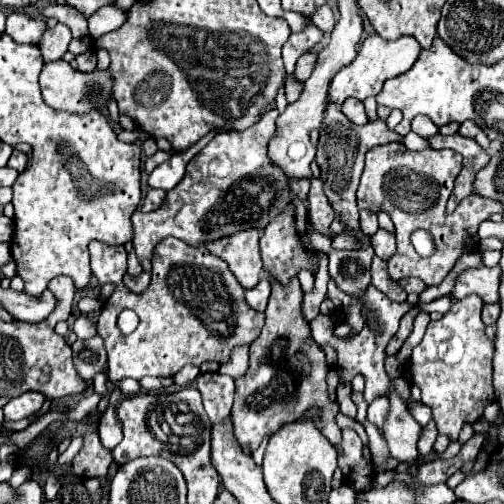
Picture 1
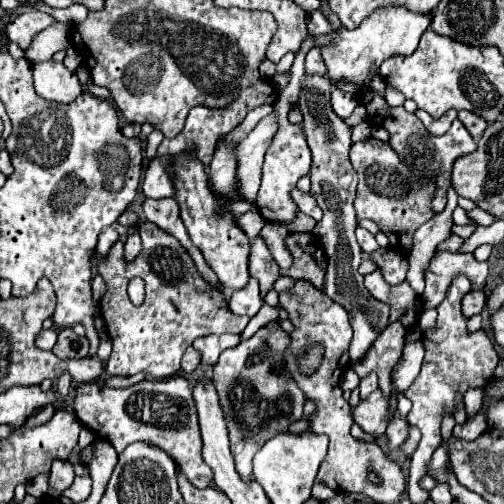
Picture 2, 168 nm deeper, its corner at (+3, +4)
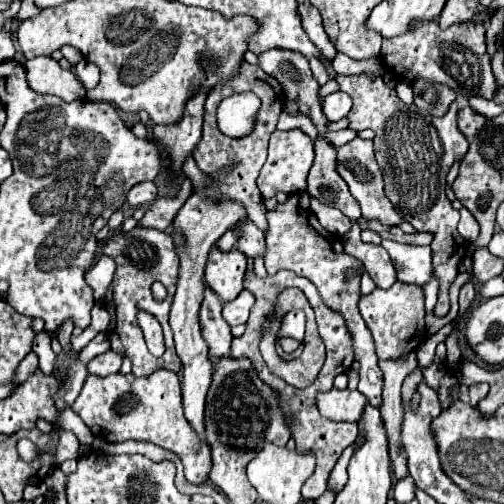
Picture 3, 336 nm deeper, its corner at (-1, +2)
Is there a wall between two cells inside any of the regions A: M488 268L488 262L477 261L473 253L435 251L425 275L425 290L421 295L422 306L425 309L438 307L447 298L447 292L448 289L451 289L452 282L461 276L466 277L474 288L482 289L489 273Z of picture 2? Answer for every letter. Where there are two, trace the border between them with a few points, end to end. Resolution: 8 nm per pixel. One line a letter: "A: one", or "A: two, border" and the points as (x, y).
A: one

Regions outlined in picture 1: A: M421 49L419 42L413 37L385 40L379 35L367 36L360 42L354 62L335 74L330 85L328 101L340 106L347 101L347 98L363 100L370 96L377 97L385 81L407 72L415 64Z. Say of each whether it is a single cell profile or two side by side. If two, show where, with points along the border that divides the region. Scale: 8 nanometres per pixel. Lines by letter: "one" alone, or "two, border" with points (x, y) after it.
A: one

